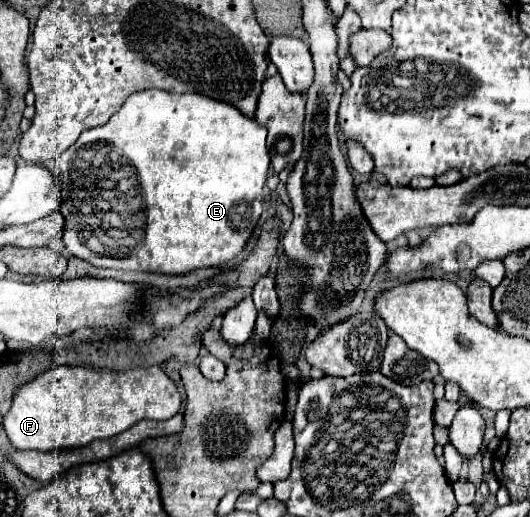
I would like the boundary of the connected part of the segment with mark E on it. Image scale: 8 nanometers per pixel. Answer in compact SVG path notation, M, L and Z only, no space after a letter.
M141 90L133 92L121 110L109 118L103 126L97 126L93 130L85 130L79 140L67 148L57 158L57 176L61 184L61 204L59 210L63 212L67 224L65 224L65 236L63 242L67 250L91 262L93 266L101 268L123 268L123 270L135 270L135 272L161 272L161 274L183 274L195 268L203 266L219 266L227 260L235 258L249 240L261 212L263 212L263 186L267 180L269 170L269 150L265 146L267 128L263 124L257 124L255 118L243 116L237 108L231 104L225 104L221 100L213 100L209 96L201 94L175 94L165 90Z

